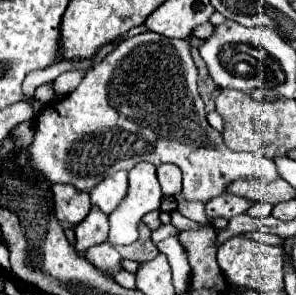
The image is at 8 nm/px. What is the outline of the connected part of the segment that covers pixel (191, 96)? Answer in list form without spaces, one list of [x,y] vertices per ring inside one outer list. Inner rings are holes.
[[[143,32],[131,38],[123,38],[113,52],[109,52],[99,64],[85,72],[81,84],[67,96],[55,98],[41,108],[33,118],[35,138],[29,146],[29,162],[37,174],[47,182],[71,184],[81,192],[89,192],[105,174],[117,170],[131,170],[139,162],[175,164],[183,172],[181,196],[185,202],[209,202],[225,192],[227,184],[239,178],[257,178],[259,182],[273,182],[279,178],[271,158],[233,152],[223,144],[221,132],[207,124],[203,100],[197,94],[197,66],[191,58],[189,40],[171,40],[155,32]],[[143,122],[165,122],[165,136],[147,128]]]

